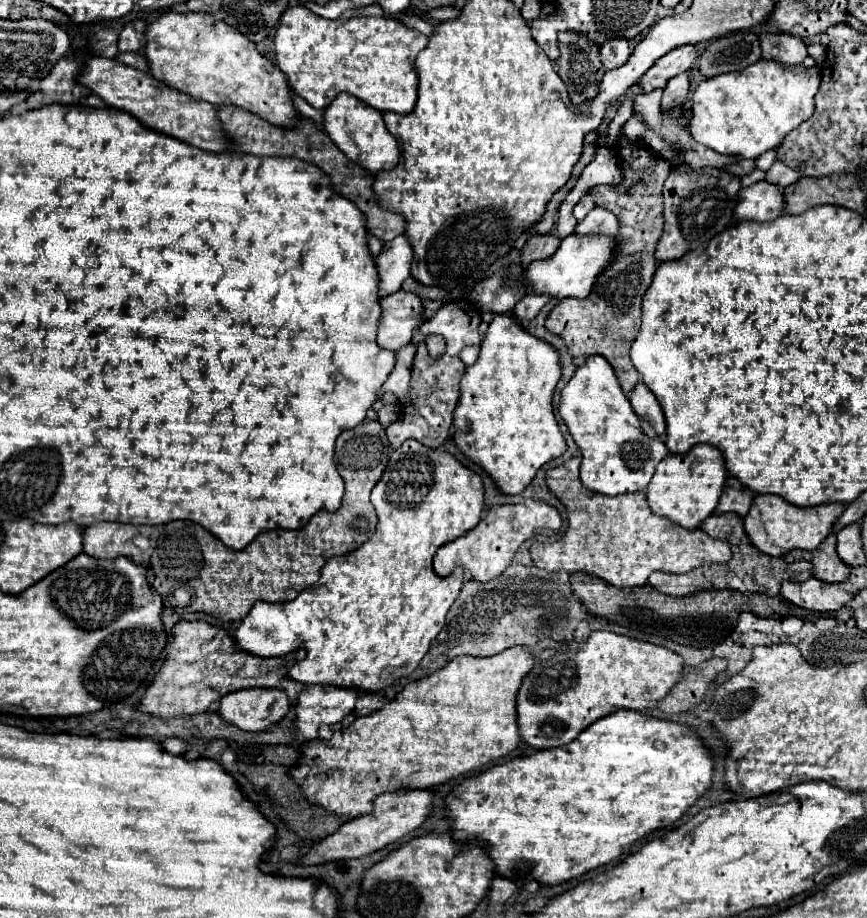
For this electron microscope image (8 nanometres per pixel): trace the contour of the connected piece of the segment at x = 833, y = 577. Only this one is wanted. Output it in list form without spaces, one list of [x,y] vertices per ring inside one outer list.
[[[831,533],[817,549],[813,551],[803,551],[803,549],[795,549],[795,551],[789,551],[785,555],[785,561],[787,563],[793,563],[793,561],[799,561],[799,559],[807,559],[813,563],[815,571],[813,575],[821,581],[827,581],[827,583],[841,583],[841,581],[847,581],[849,579],[849,573],[851,573],[851,567],[847,567],[847,563],[843,563],[835,551],[835,535]]]

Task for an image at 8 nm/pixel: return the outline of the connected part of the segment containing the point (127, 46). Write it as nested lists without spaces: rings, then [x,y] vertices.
[[[127,23],[119,35],[119,51],[139,51],[143,49],[145,37],[137,35],[137,31]]]

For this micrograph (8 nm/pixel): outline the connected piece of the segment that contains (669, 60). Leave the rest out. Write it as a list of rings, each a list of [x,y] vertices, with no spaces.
[[[695,45],[677,47],[677,49],[669,51],[661,59],[657,59],[655,65],[639,79],[639,85],[643,87],[645,93],[649,93],[657,87],[665,87],[671,77],[675,77],[683,71],[689,71],[695,65],[697,55],[699,55],[699,49]]]

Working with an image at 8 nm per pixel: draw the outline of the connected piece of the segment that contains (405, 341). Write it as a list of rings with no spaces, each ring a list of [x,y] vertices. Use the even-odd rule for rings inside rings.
[[[397,291],[383,297],[383,317],[379,323],[377,343],[385,349],[401,349],[411,343],[413,331],[425,321],[421,297],[407,291]]]

